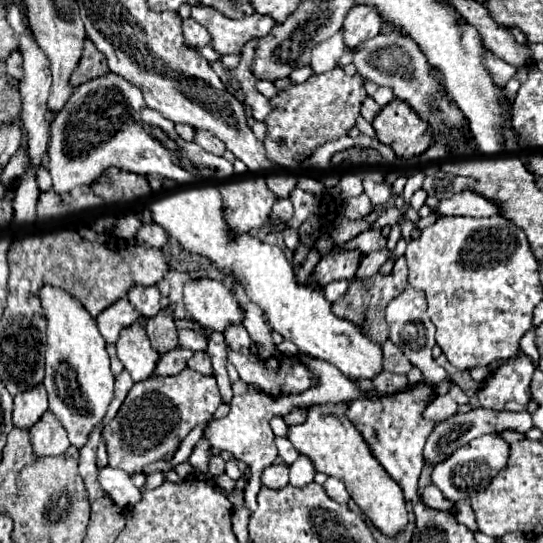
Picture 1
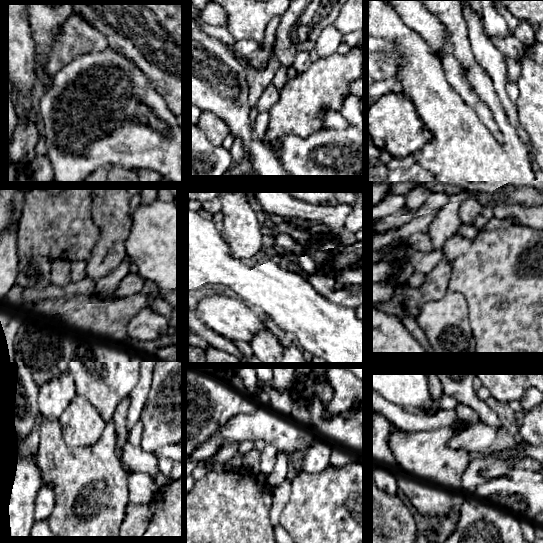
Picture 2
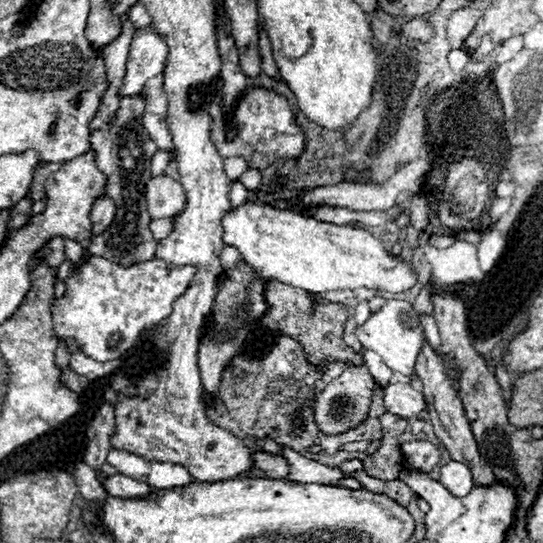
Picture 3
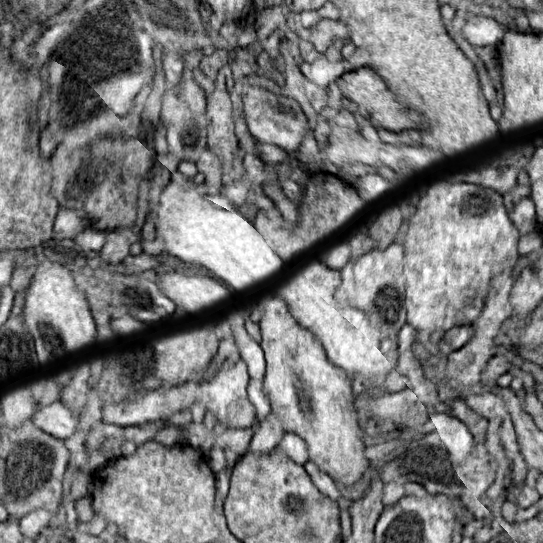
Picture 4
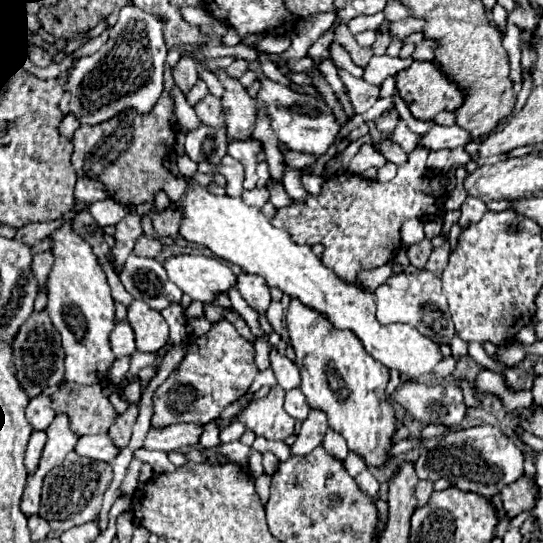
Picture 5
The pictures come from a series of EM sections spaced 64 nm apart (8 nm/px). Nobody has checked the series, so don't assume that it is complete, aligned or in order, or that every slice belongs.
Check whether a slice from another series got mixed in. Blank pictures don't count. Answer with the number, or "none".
3

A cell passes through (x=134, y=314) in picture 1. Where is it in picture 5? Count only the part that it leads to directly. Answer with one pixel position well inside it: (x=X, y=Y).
(x=123, y=341)

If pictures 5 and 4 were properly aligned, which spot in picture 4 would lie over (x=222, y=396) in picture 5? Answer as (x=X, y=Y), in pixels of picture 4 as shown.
(x=185, y=360)

